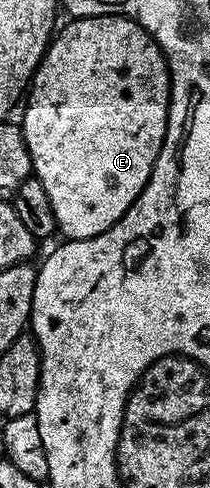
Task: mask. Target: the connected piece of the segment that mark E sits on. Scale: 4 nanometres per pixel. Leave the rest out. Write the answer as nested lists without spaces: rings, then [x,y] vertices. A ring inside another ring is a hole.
[[[78,17],[68,23],[56,30],[45,58],[37,65],[24,102],[25,118],[19,124],[33,161],[32,176],[43,183],[47,199],[51,199],[58,230],[68,240],[78,241],[107,231],[143,191],[165,142],[169,65],[157,40],[129,17]]]

